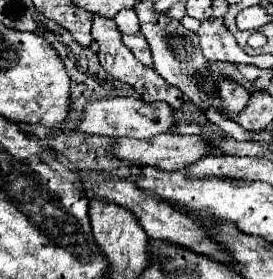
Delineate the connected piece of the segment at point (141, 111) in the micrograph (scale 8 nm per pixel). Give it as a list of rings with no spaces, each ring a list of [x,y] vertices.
[[[101,98],[93,100],[85,106],[85,114],[79,126],[81,132],[113,136],[113,138],[153,138],[163,132],[175,132],[175,116],[173,108],[165,102],[143,102],[141,98]]]

